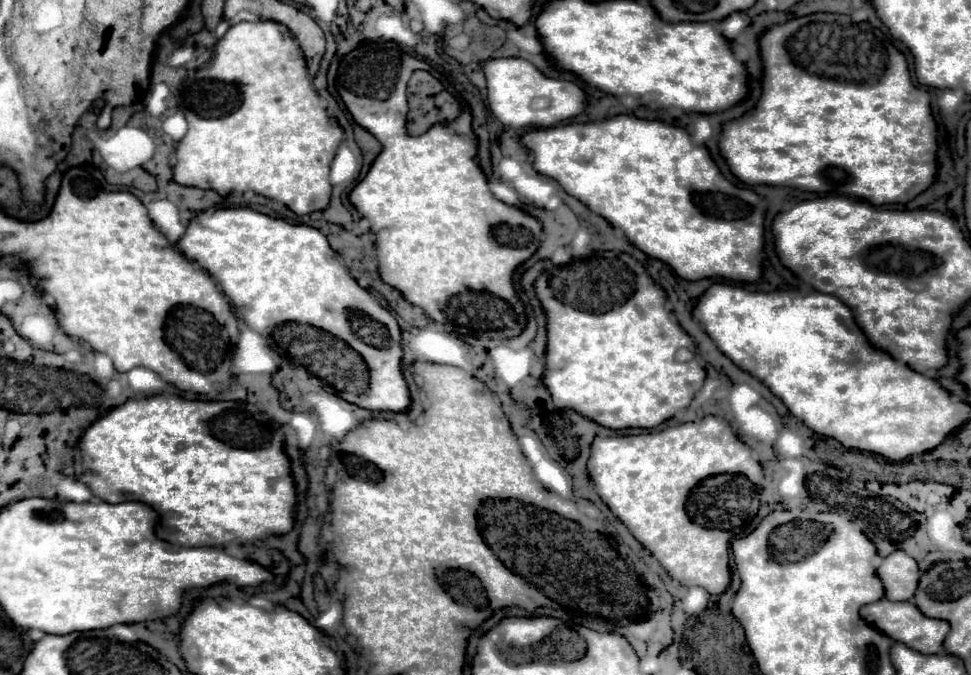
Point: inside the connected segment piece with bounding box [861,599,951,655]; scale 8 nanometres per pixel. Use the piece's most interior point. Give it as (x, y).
(903, 622)

